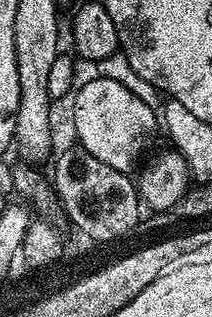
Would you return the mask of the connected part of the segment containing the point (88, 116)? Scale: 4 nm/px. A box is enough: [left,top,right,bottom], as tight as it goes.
[71,75,157,173]

